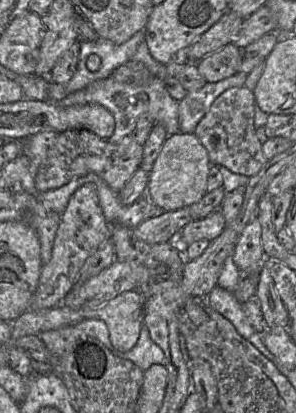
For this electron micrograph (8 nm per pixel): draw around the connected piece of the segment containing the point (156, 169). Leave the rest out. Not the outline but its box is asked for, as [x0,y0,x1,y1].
[146,132,211,211]

